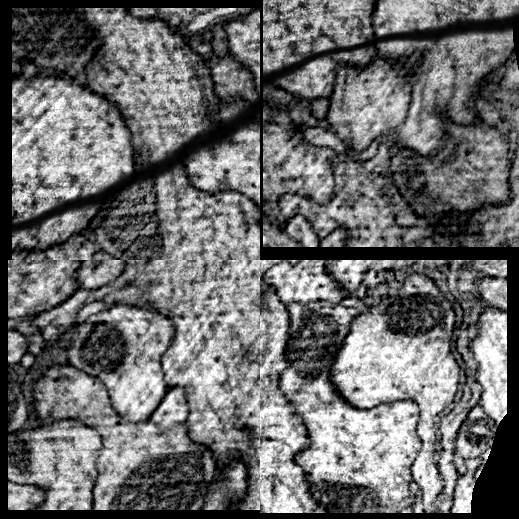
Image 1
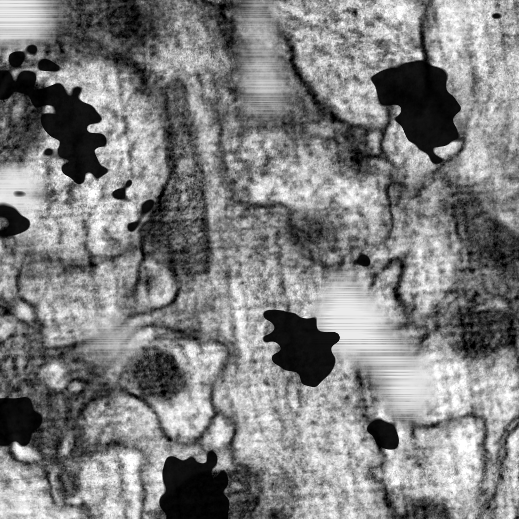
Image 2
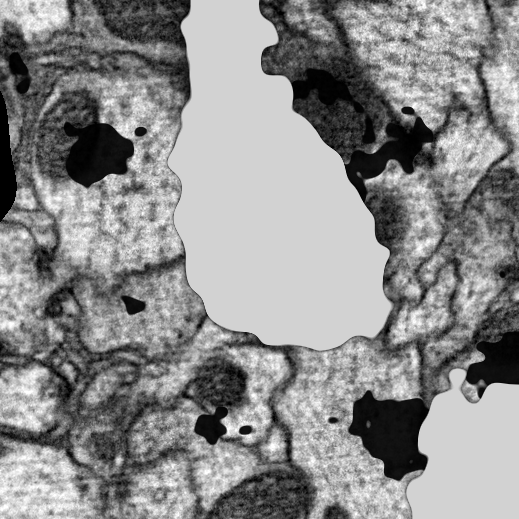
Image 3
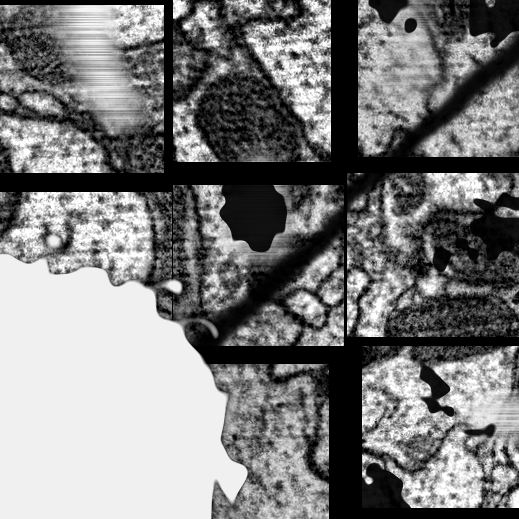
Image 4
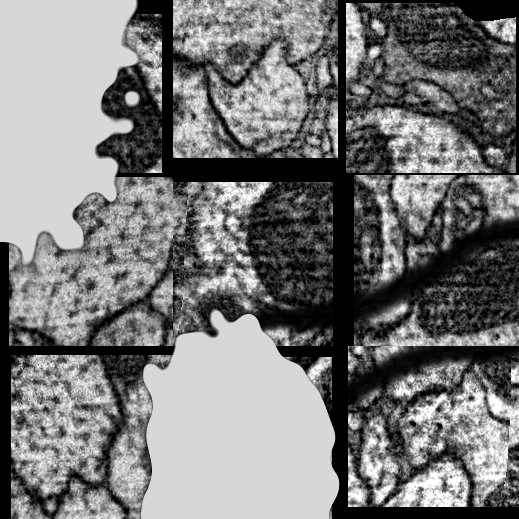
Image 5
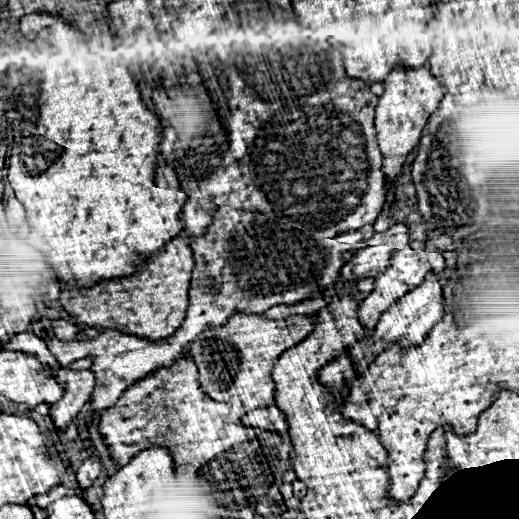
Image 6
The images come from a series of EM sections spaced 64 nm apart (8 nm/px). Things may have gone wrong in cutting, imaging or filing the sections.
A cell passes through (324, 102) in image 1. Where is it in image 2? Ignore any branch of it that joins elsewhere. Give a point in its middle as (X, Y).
(374, 138)

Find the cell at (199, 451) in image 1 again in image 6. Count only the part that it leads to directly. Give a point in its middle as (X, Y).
(225, 470)

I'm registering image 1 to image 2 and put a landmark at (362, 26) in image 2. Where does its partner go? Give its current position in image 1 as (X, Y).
(314, 20)

